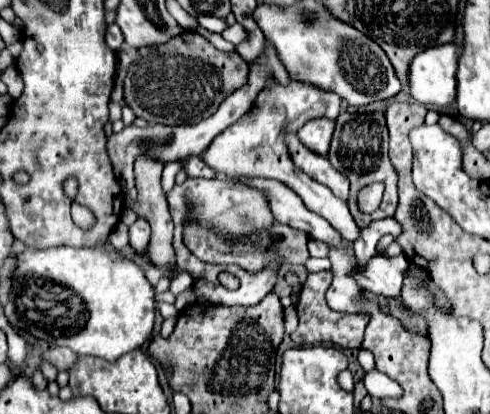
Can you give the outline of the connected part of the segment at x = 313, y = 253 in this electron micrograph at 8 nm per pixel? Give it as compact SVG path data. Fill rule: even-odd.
M310 238L308 241L308 250L311 257L326 258L328 256L329 247L321 241Z

